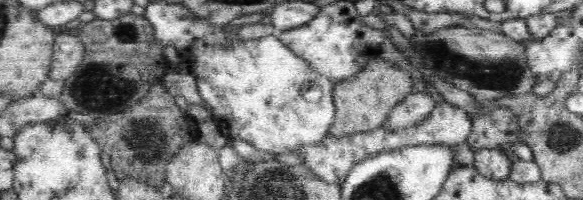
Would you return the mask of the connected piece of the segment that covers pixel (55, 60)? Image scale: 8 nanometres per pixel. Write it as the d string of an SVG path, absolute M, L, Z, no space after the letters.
M75 32L69 35L57 35L48 78L53 81L67 80L79 67L85 57L85 47Z

